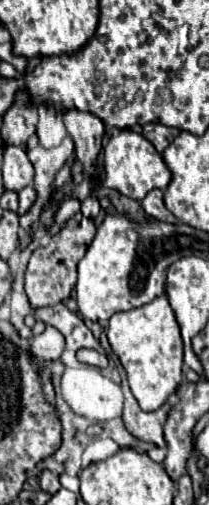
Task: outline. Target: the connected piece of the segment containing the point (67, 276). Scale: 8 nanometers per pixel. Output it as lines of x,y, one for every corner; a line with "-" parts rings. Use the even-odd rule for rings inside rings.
75,213
49,241
49,245
33,251
25,275
25,291
29,295
31,307
53,307
69,299
77,281
77,263
85,255
89,243
95,237
95,223
83,213

